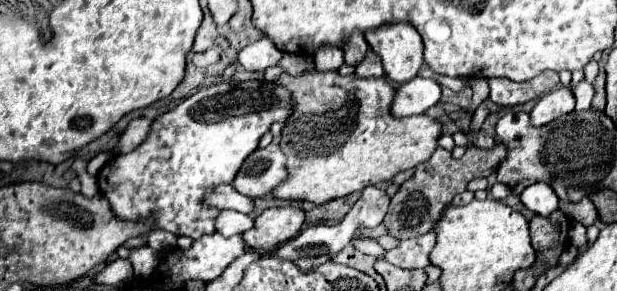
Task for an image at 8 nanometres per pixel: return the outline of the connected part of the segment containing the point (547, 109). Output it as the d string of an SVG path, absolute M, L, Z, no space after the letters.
M560 87L534 105L534 109L530 111L530 121L534 127L544 127L570 111L574 111L574 95L568 87Z

